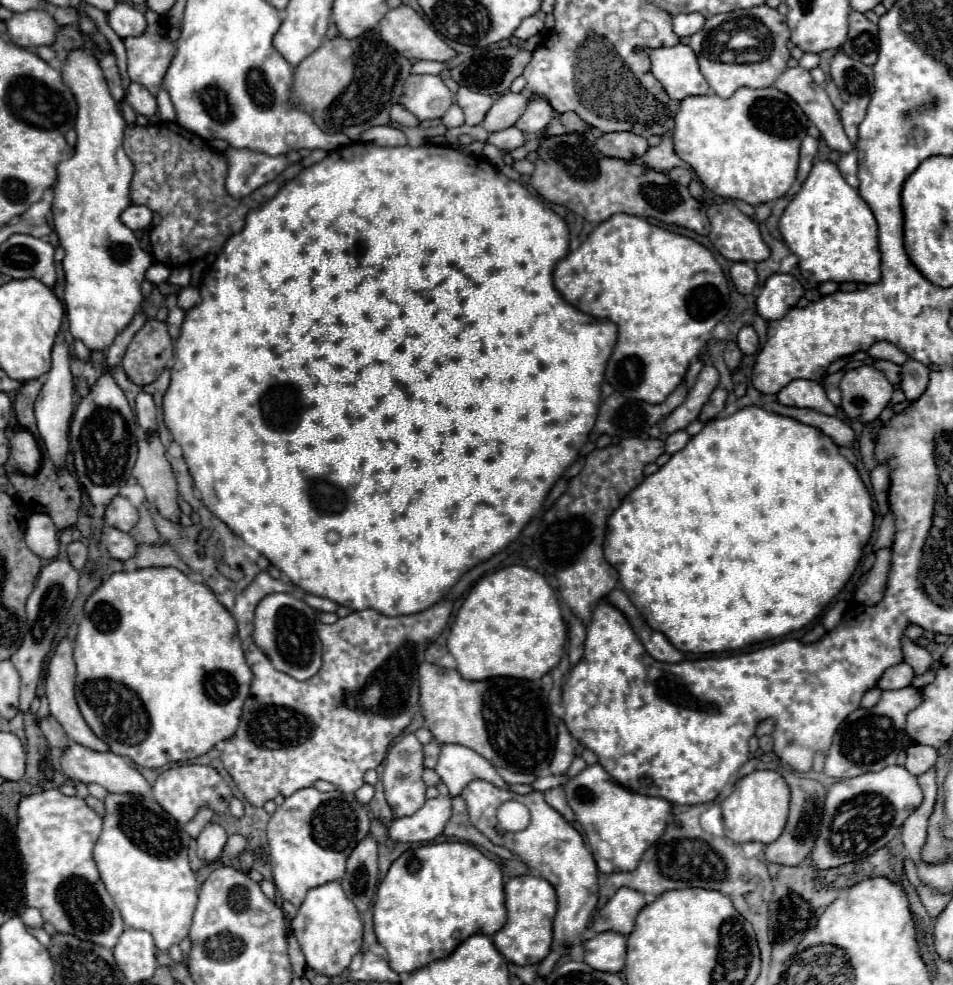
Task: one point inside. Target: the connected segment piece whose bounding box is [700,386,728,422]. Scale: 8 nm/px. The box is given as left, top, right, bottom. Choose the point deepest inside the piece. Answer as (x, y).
(715, 405)

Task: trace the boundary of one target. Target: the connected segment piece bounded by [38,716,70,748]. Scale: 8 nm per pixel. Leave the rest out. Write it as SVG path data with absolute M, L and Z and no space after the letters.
M48 716L48 718L42 718L40 722L40 730L42 734L46 736L46 740L56 746L56 748L66 748L70 744L70 740L66 738L66 732L62 730L62 726L58 724L58 720L54 716Z

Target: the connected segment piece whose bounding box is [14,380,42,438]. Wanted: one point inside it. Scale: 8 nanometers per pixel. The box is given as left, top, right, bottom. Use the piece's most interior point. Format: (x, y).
(24, 405)

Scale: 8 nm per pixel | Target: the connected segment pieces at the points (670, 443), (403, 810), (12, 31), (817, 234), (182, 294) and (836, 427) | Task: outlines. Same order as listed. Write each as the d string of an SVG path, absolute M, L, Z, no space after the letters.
M678 430L678 432L670 434L670 436L666 438L666 452L668 452L668 454L676 454L678 450L682 450L682 448L686 446L688 440L690 440L690 436L686 434L686 430Z
M406 734L402 736L390 750L386 756L386 766L384 766L384 794L386 794L386 802L392 808L392 816L394 818L402 818L402 816L410 816L414 814L424 802L426 802L426 786L422 782L422 770L424 770L424 754L422 754L422 744L416 740L414 734Z
M34 8L26 12L14 12L6 22L8 40L22 48L36 48L52 44L58 26L46 8Z
M814 162L800 192L786 206L778 230L792 254L798 256L800 274L808 282L880 282L878 226L874 214L858 190L842 178L834 162Z
M188 286L188 288L182 288L178 292L178 306L182 310L190 310L192 306L196 306L200 302L200 294L198 294L198 288L194 286Z
M778 402L772 404L772 410L776 414L790 416L790 418L802 422L802 424L818 428L820 432L830 436L838 446L850 446L854 442L852 428L848 424L844 424L840 418L836 418L836 416L826 416L826 414L820 414L820 412L808 410L808 408L790 408L790 406L782 406Z

